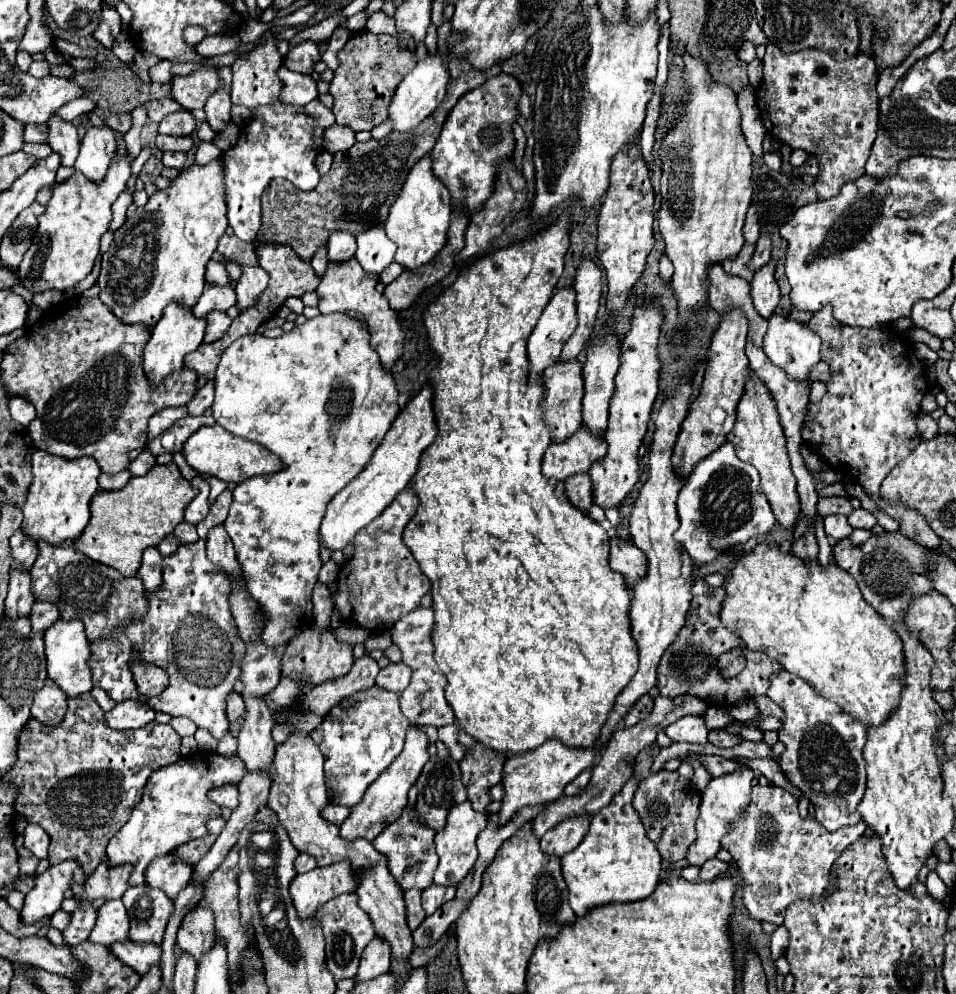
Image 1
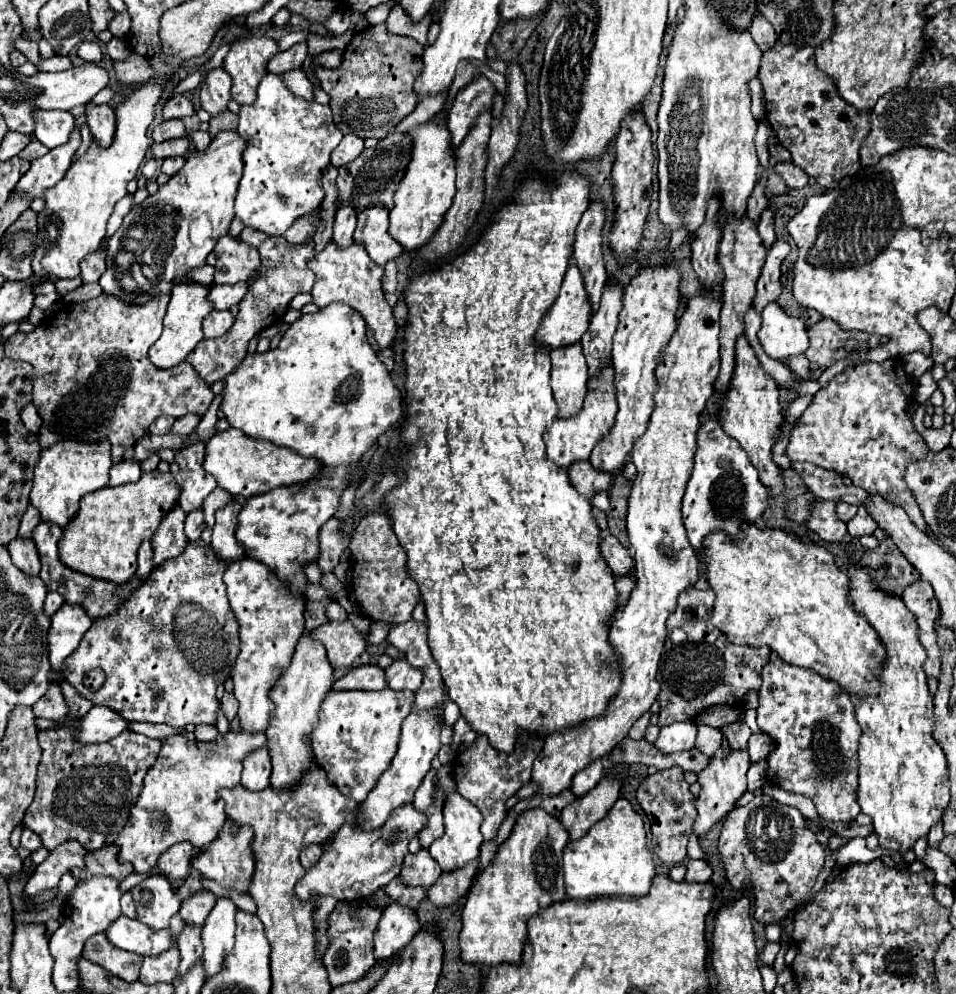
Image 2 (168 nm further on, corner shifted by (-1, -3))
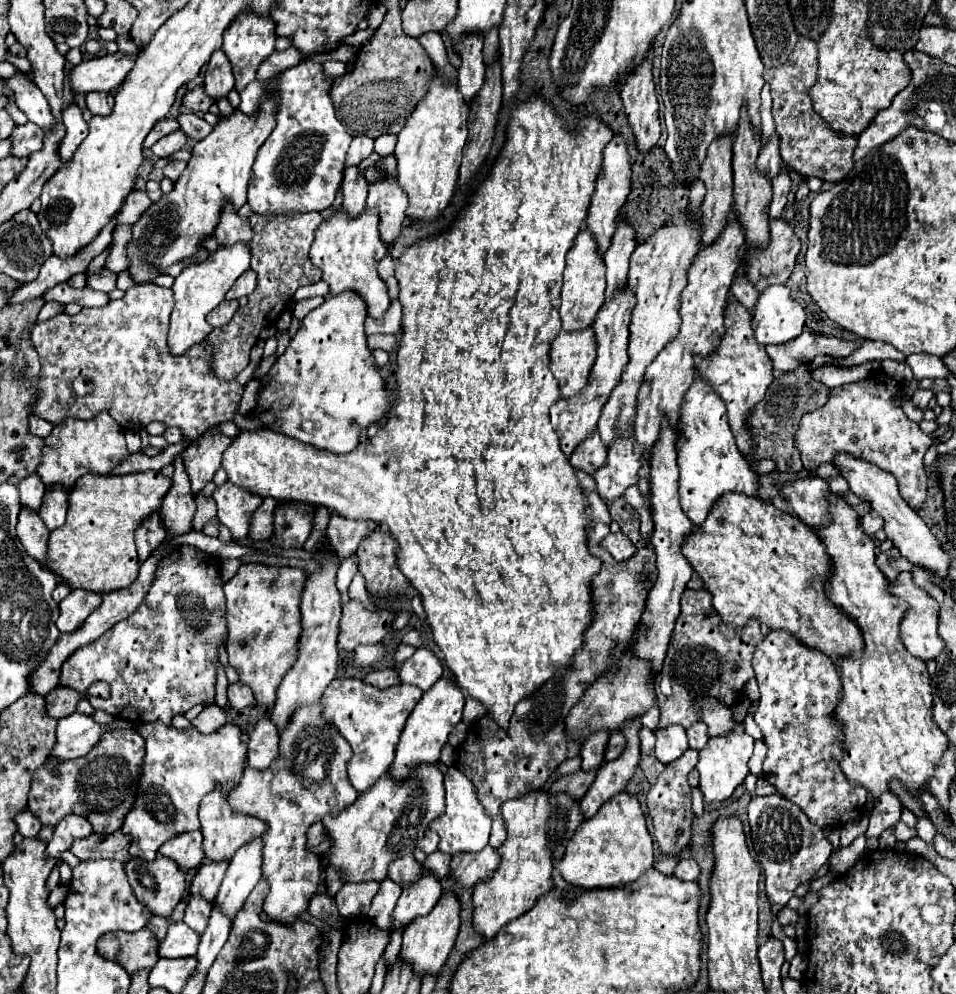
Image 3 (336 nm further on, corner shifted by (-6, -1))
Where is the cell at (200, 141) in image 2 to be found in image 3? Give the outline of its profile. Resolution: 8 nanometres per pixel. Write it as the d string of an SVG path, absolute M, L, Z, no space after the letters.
M190 112L180 114L176 120L180 122L180 130L186 132L188 138L194 138L194 140L204 140L212 130L212 126L204 118L200 118L196 114L190 114Z

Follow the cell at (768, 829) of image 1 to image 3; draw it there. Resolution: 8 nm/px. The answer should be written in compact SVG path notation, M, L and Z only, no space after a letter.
M756 796L748 804L748 822L750 836L754 842L754 850L758 856L758 864L764 870L766 896L770 904L786 906L794 896L794 890L802 882L810 882L820 866L830 858L832 844L824 836L824 832L804 816L804 812L790 804L784 796Z

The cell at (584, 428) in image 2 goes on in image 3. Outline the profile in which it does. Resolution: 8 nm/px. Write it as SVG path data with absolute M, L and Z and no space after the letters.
M628 288L622 290L622 292L616 292L614 298L604 302L604 306L596 314L596 320L594 320L594 326L592 326L594 332L596 332L598 356L596 356L592 374L588 378L588 384L582 388L582 392L578 396L568 398L568 400L558 400L550 408L550 420L552 420L552 424L556 424L560 448L568 458L578 444L582 444L588 436L592 436L596 432L596 424L600 420L602 408L604 408L606 400L610 398L610 392L618 386L622 370L628 364L626 346L628 346L628 322L630 322L630 310L632 308L634 308L634 296Z

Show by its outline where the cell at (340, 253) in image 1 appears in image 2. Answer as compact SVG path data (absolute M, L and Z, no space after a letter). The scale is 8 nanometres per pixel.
M341 202L341 208L335 212L335 224L333 224L333 240L337 246L347 248L353 242L353 230L355 230L355 220L357 212L349 202Z

